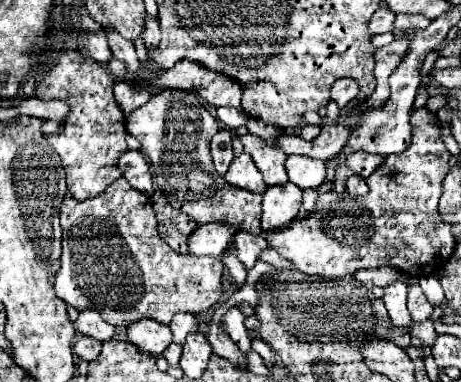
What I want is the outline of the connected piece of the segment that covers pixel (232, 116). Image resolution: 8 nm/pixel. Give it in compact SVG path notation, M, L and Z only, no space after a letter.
M217 108L217 117L224 125L226 125L225 127L231 130L244 126L247 123L246 115L234 108Z

